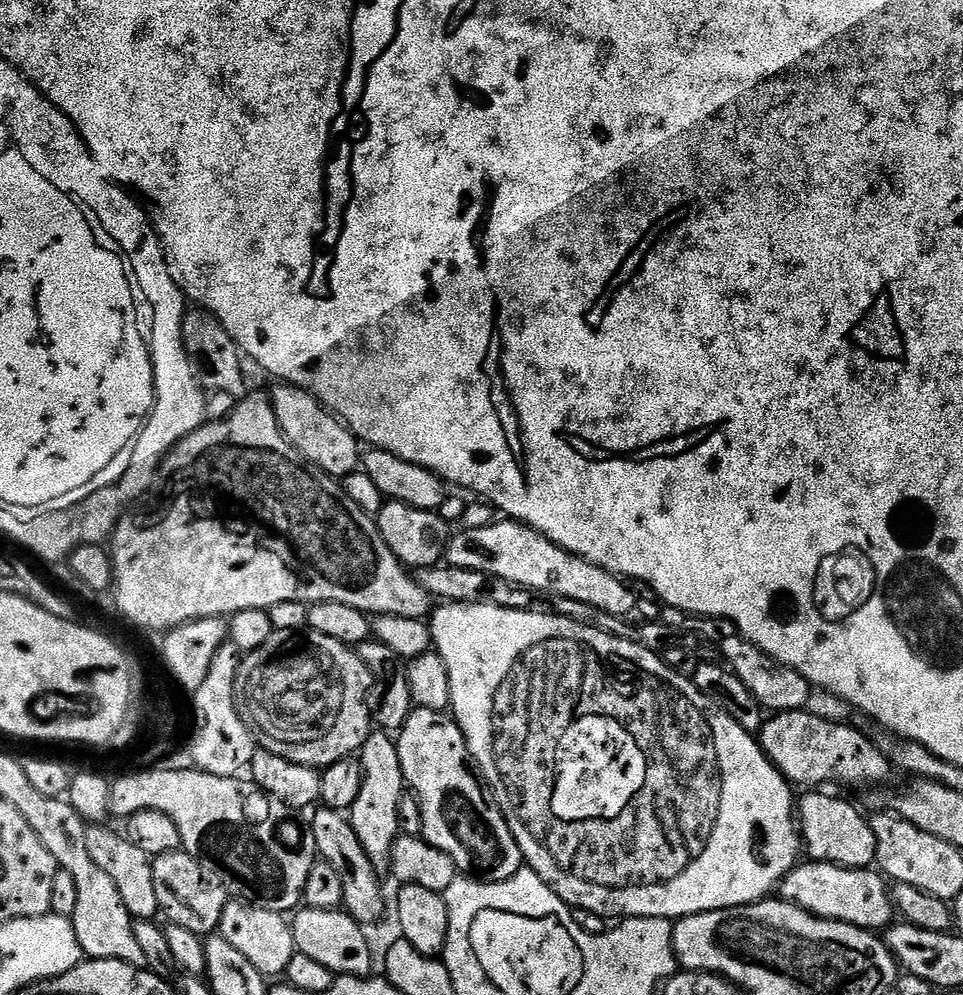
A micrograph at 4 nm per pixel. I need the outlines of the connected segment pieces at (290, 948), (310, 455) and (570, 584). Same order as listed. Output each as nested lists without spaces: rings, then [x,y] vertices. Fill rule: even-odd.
[[[239,898],[229,899],[226,910],[222,910],[218,932],[226,938],[226,942],[230,942],[230,946],[236,947],[250,961],[254,970],[266,978],[283,977],[290,966],[290,958],[297,954],[291,923],[281,913]]]
[[[283,382],[277,383],[275,386],[277,388],[274,389],[273,392],[270,392],[270,399],[276,411],[278,426],[282,430],[282,434],[285,438],[287,438],[310,463],[321,468],[326,475],[335,476],[337,478],[349,476],[351,472],[355,472],[361,467],[362,444],[361,441],[356,439],[356,436],[352,433],[352,429],[349,428],[347,424],[337,419],[315,396],[304,391],[304,389]]]
[[[511,518],[497,519],[490,526],[482,526],[482,530],[464,528],[457,536],[455,533],[448,541],[444,560],[459,568],[482,570],[482,574],[506,578],[506,582],[514,582],[518,586],[562,594],[562,598],[574,598],[574,602],[586,602],[586,606],[594,606],[611,616],[628,618],[636,608],[637,614],[644,616],[640,618],[655,617],[652,615],[657,605],[651,599],[639,600],[621,577],[567,552],[538,530]]]

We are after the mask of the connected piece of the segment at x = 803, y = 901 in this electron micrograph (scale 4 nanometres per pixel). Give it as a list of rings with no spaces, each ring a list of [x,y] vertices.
[[[800,862],[780,881],[778,896],[786,903],[796,904],[822,920],[837,920],[859,928],[884,930],[894,920],[889,881],[872,868],[843,868],[837,864]]]

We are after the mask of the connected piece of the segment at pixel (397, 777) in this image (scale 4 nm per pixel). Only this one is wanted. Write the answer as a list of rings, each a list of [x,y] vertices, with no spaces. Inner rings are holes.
[[[383,730],[373,731],[360,749],[358,759],[364,771],[364,781],[362,790],[350,810],[350,819],[354,834],[358,834],[358,842],[362,842],[370,862],[378,873],[384,874],[389,871],[392,862],[392,847],[396,837],[401,835],[398,806],[401,798],[406,795],[395,739]]]

